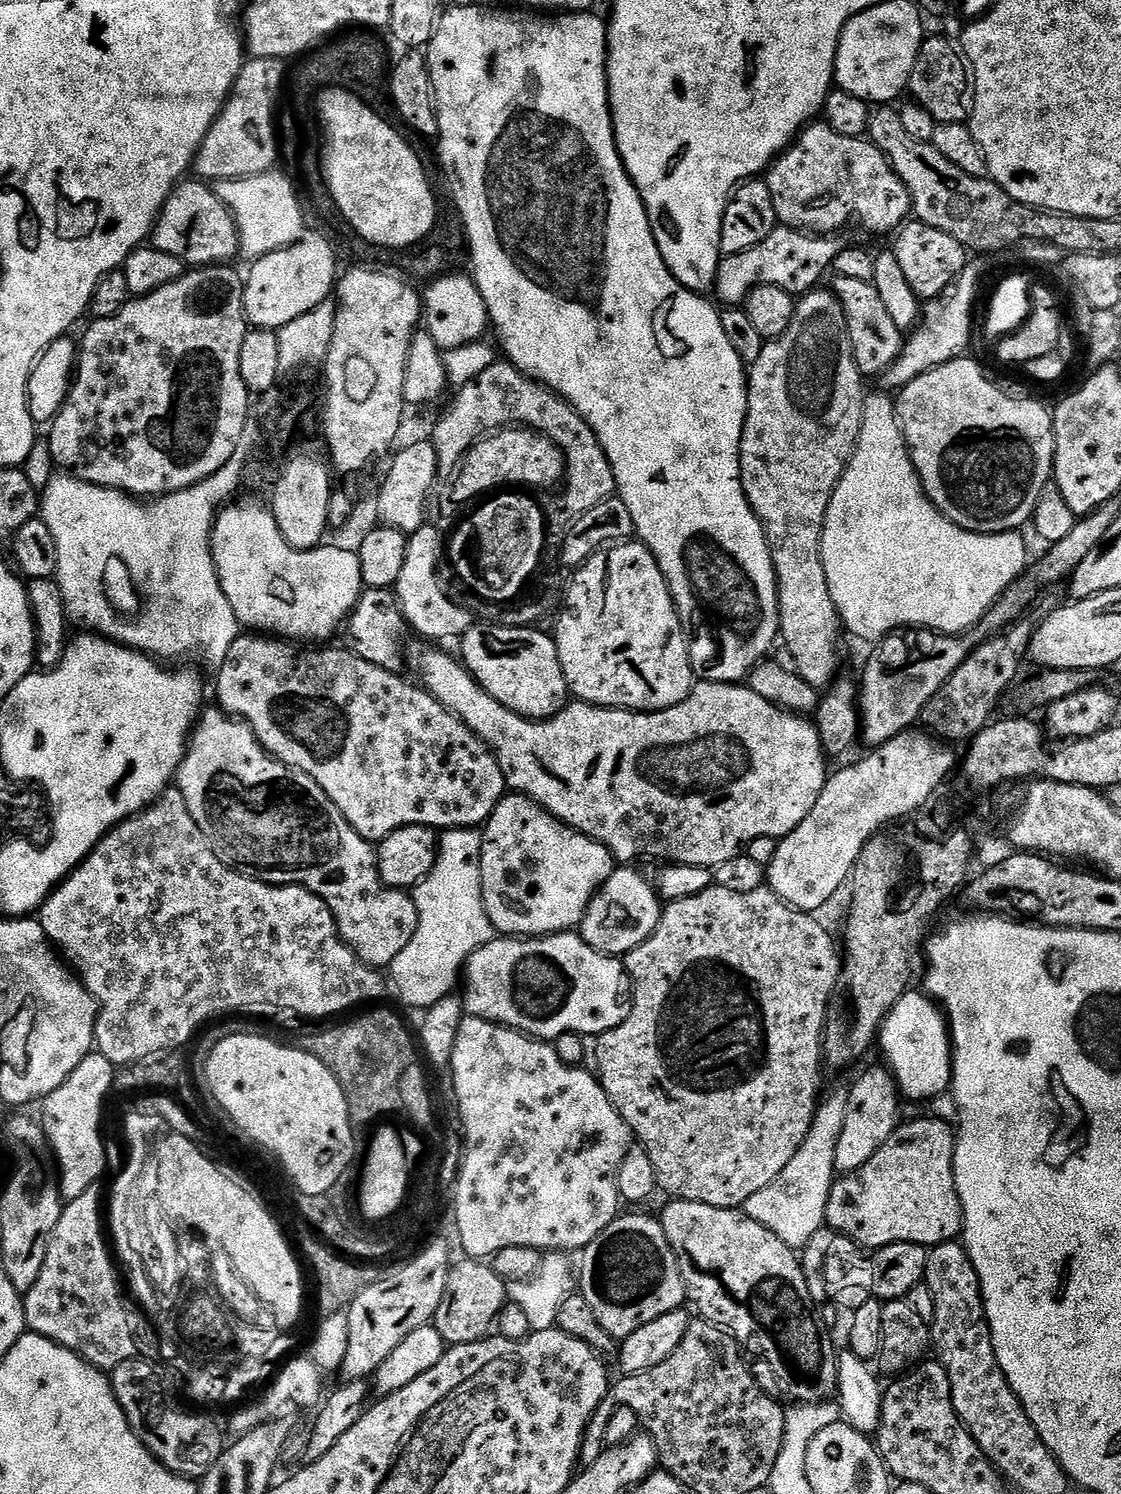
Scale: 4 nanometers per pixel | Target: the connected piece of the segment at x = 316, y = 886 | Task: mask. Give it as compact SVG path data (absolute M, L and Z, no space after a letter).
M219 710L207 712L205 711L197 719L193 727L188 742L188 751L184 753L184 761L176 772L174 784L179 788L182 798L186 798L186 806L190 810L194 822L198 822L198 830L202 830L202 834L206 834L206 842L210 842L214 854L218 854L218 858L223 864L230 866L235 872L252 876L255 880L261 880L267 884L296 884L299 888L310 890L315 896L322 898L322 902L326 902L340 931L340 937L349 948L354 950L356 957L371 968L387 969L394 962L394 958L398 958L398 954L402 954L402 950L406 950L410 938L414 938L414 930L418 930L418 906L414 906L411 895L407 891L391 888L382 882L380 871L376 865L376 848L373 841L362 838L362 834L358 834L358 830L354 830L354 826L350 826L350 822L346 822L346 818L342 818L342 810L338 810L338 806L334 806L334 802L330 802L330 798L326 798L326 790L322 790L322 786L318 786L318 782L314 782L314 778L310 778L310 774L297 768L291 768L289 764L284 764L281 760L271 756L256 741L254 730L244 721Z

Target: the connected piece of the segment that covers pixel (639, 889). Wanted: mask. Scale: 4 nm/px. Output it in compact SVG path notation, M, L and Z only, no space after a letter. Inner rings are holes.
M620 866L613 870L607 882L593 896L578 929L589 946L606 956L620 958L634 950L643 940L650 938L660 921L662 903L656 897L651 882L639 876L634 869L632 866Z

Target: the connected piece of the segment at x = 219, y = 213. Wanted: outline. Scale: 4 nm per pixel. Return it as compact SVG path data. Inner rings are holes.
M188 178L173 188L160 211L150 237L151 247L166 250L174 258L192 268L207 268L210 264L227 265L240 252L240 232L230 210L216 197L207 183Z

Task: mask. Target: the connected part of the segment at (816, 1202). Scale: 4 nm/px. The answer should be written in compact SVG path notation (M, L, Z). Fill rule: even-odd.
M847 1087L838 1088L825 1101L821 1101L812 1120L810 1134L786 1169L770 1186L758 1190L742 1205L748 1217L766 1226L793 1250L803 1249L814 1233L825 1225L826 1202L829 1201L830 1190L836 1180L834 1155L838 1139L845 1129L848 1094Z

